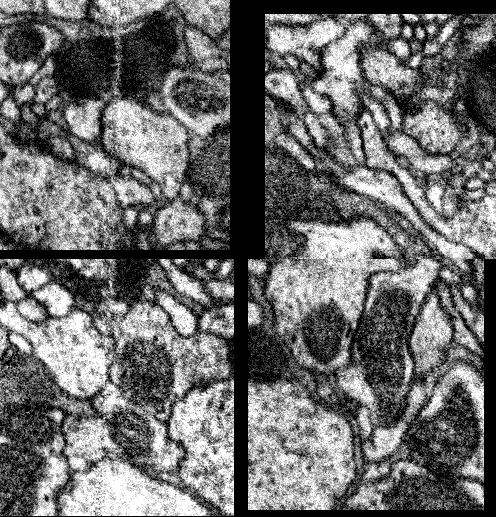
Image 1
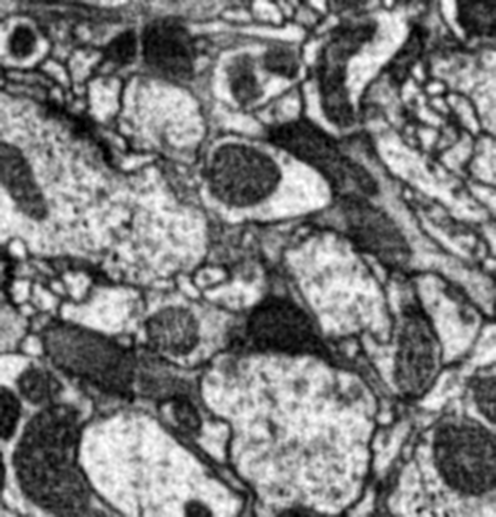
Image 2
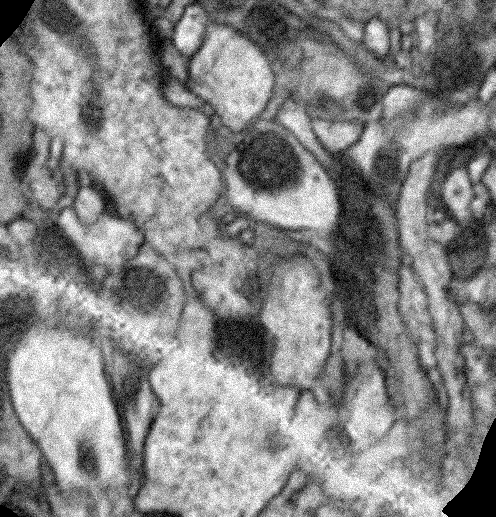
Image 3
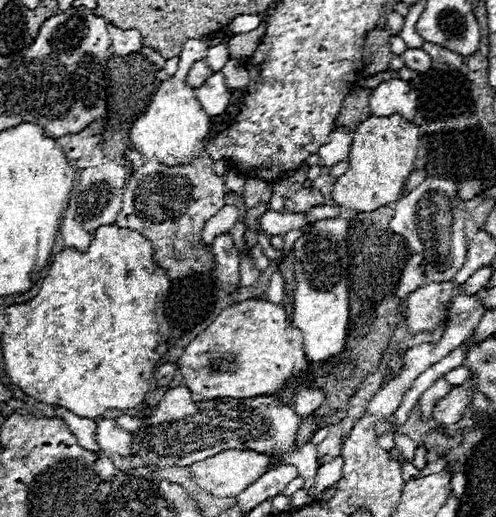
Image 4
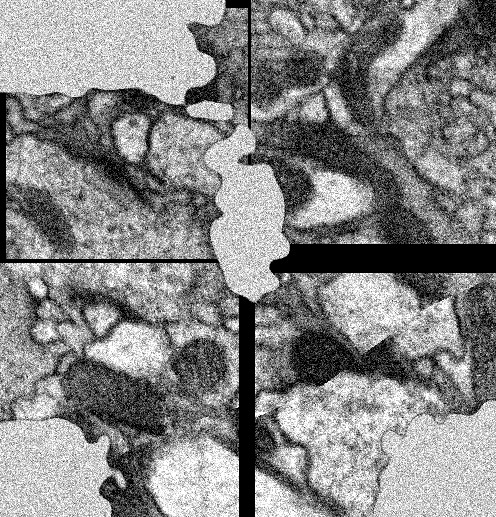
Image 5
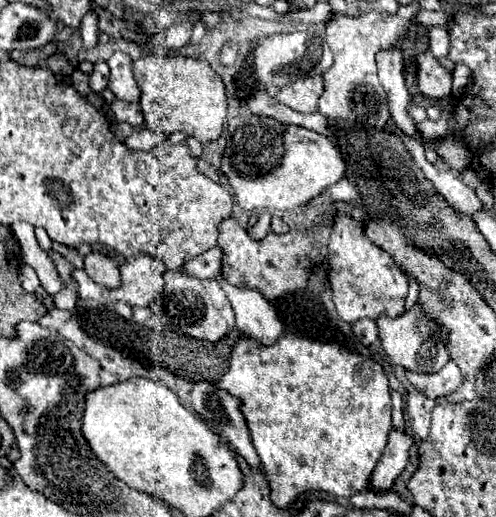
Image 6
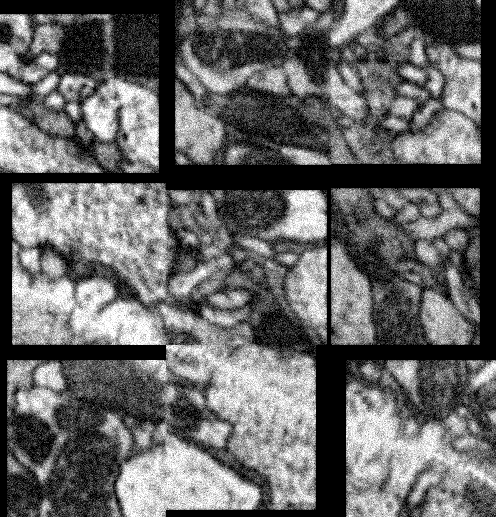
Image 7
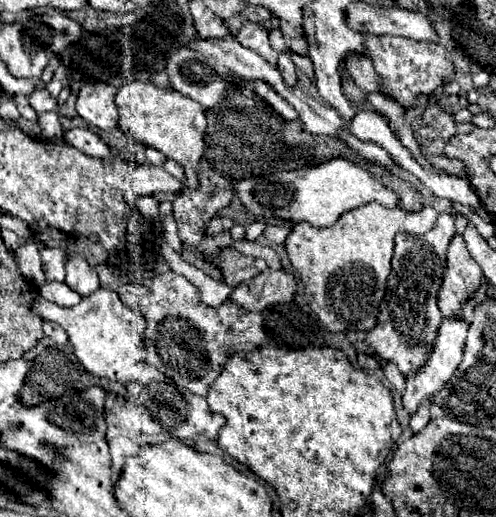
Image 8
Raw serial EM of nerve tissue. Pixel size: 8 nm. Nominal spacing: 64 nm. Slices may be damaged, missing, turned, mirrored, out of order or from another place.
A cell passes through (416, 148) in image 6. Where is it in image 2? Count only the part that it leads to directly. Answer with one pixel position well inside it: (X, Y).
(462, 245)

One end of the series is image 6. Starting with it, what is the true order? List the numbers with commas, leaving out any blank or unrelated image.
6, 3, 2, 5, 7, 4, 1, 8

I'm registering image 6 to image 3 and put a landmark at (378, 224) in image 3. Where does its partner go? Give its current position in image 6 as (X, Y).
(384, 149)

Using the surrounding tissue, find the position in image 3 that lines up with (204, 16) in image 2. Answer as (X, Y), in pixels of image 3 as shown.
(320, 11)

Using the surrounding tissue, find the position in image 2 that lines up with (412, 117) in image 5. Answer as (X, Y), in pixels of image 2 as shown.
(387, 116)

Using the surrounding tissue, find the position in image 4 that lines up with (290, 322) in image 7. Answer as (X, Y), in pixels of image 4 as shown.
(211, 304)

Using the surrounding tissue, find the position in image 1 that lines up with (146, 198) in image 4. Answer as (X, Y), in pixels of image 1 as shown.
(143, 385)

